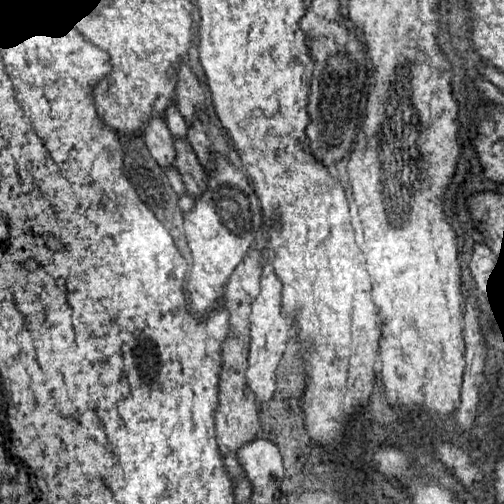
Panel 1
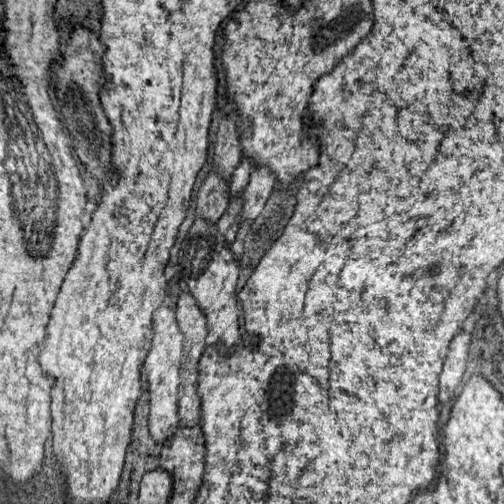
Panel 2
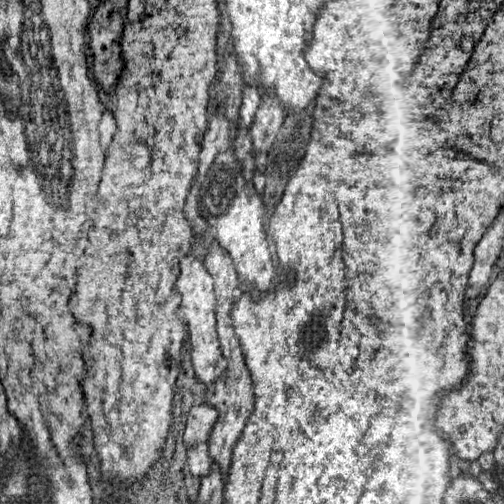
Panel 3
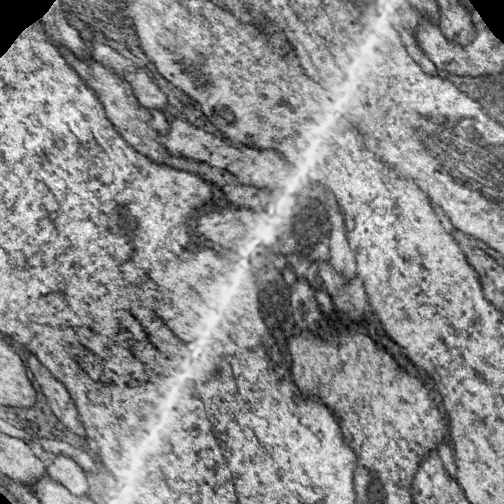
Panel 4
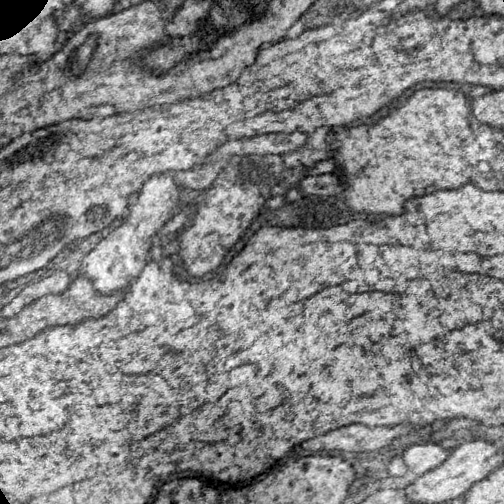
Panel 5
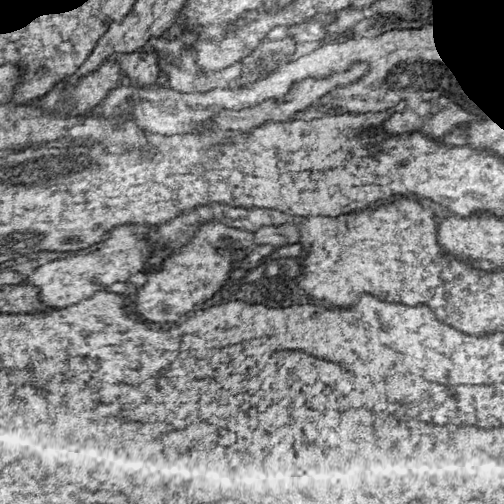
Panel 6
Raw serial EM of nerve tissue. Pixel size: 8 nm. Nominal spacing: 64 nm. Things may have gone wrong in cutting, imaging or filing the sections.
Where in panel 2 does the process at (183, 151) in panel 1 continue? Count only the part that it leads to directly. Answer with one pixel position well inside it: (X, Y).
(229, 225)

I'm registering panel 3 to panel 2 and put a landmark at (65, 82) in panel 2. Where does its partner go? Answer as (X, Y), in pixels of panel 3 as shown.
(89, 34)

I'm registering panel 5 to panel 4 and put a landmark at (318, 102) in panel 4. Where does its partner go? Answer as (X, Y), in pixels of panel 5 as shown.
(116, 122)

